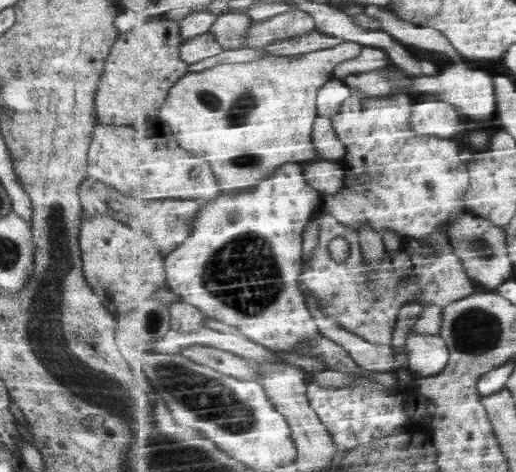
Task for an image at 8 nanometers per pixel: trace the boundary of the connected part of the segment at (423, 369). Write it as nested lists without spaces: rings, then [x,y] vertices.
[[[411,329],[406,347],[408,368],[418,379],[440,374],[452,361],[452,352],[441,335],[421,335]]]

